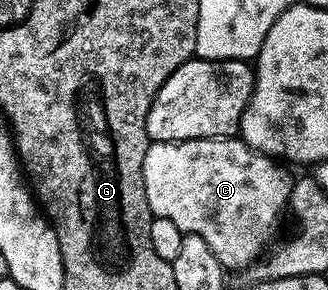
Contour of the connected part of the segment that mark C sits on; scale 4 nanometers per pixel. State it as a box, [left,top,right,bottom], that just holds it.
[143,136,295,271]

